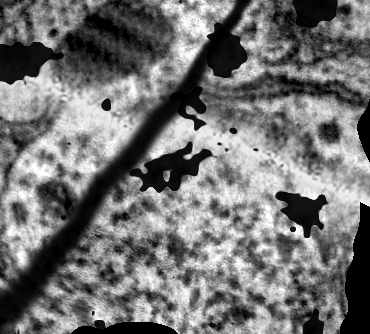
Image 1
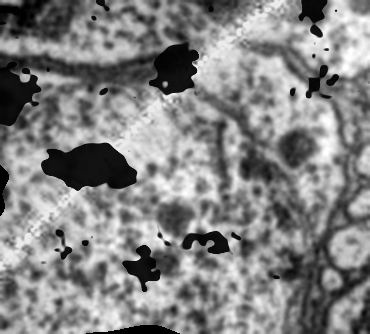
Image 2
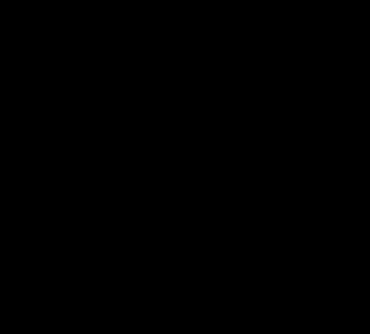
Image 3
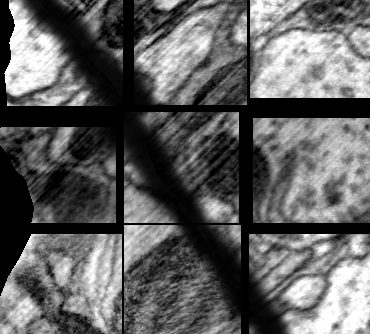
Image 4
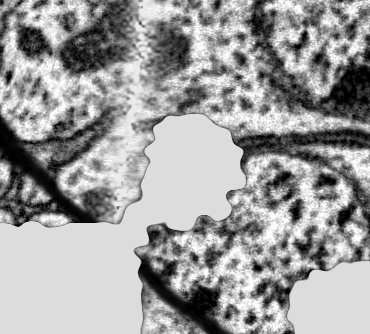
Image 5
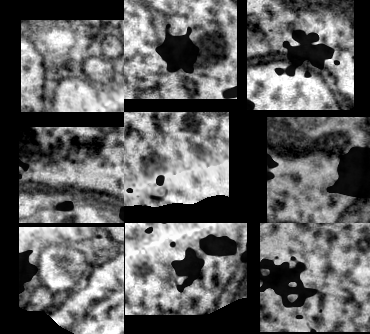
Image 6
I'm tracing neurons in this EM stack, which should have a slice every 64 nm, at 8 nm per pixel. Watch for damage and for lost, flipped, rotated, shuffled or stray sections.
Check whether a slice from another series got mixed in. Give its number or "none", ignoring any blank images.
4

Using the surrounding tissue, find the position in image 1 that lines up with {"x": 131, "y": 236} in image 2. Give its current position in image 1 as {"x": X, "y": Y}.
{"x": 186, "y": 274}

